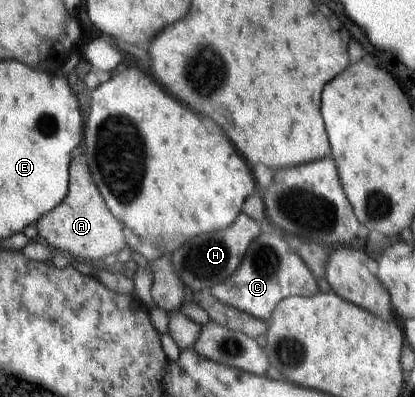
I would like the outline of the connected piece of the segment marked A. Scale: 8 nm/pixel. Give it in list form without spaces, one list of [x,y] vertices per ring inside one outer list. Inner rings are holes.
[[[84,147],[76,149],[74,161],[71,167],[71,192],[67,200],[58,209],[42,217],[37,224],[40,236],[48,244],[65,252],[69,252],[78,258],[90,259],[94,263],[99,259],[106,259],[114,253],[120,254],[129,247],[126,235],[126,226],[112,213],[100,187],[96,185],[90,165],[88,165],[87,153]]]

